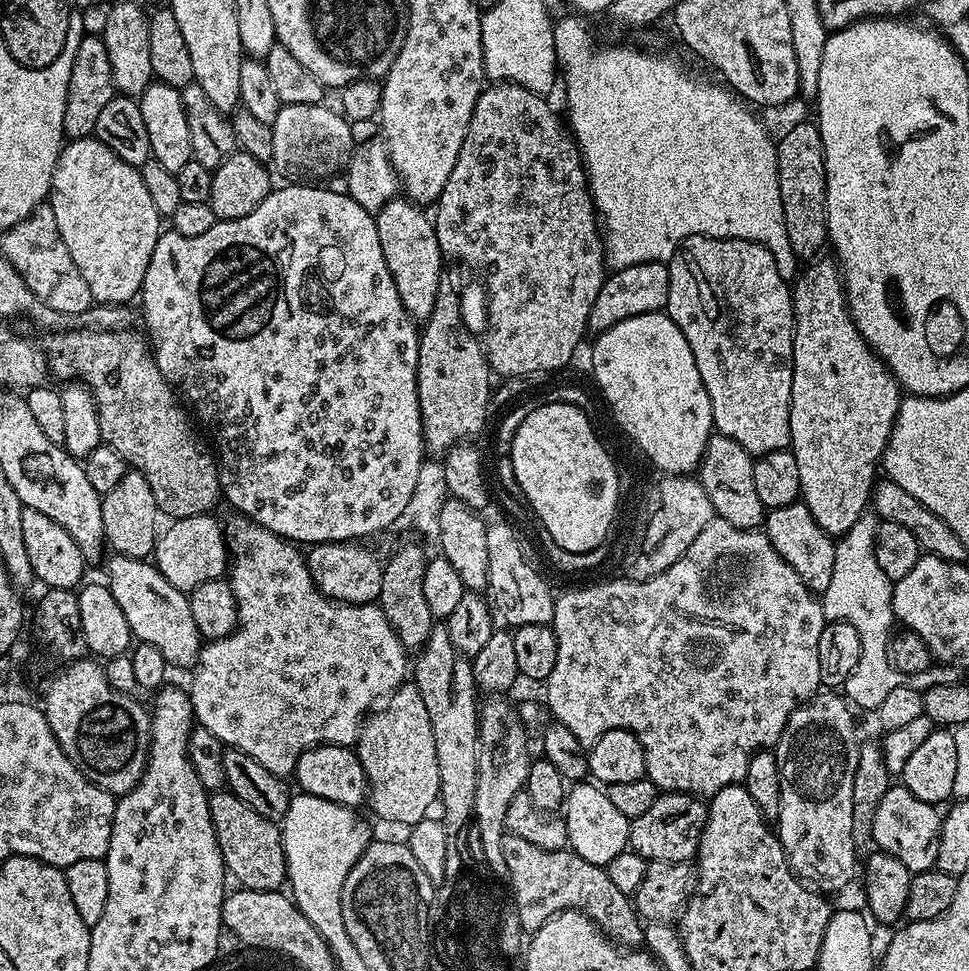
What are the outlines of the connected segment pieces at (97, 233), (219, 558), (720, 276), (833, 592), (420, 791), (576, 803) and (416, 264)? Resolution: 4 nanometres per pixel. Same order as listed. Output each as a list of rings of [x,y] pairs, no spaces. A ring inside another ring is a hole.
[[[68,140],[60,149],[60,157],[52,175],[50,203],[54,210],[54,222],[58,222],[58,234],[74,258],[86,286],[90,286],[93,301],[100,306],[124,306],[139,297],[144,287],[146,266],[150,266],[150,254],[162,231],[162,218],[154,210],[154,202],[146,191],[140,177],[139,168],[132,168],[114,150],[110,150],[101,140]]]
[[[215,515],[191,516],[181,520],[172,520],[169,528],[156,537],[154,563],[170,582],[180,592],[190,594],[202,582],[219,580],[229,571],[230,549],[226,543],[226,532],[215,520]]]
[[[691,236],[680,243],[680,250],[667,261],[669,270],[669,300],[666,307],[667,316],[682,330],[690,350],[694,354],[694,362],[698,366],[698,374],[702,374],[702,382],[706,386],[706,394],[710,398],[712,426],[716,432],[726,434],[726,438],[734,438],[742,450],[751,456],[765,456],[771,452],[783,452],[791,445],[790,434],[790,402],[792,401],[792,327],[796,319],[792,313],[792,289],[789,281],[782,278],[770,250],[749,240],[719,240],[713,236]]]
[[[865,514],[846,530],[844,536],[836,540],[834,554],[834,571],[830,577],[830,586],[822,593],[825,621],[846,622],[858,630],[858,638],[862,642],[862,654],[858,658],[858,666],[854,666],[854,674],[846,678],[842,689],[849,705],[860,708],[879,710],[882,701],[898,686],[905,683],[905,673],[899,672],[892,665],[890,637],[893,635],[894,617],[892,615],[892,586],[894,581],[882,574],[878,567],[876,550],[875,515]]]
[[[412,682],[401,684],[383,706],[365,719],[354,751],[368,779],[367,803],[372,803],[373,810],[382,819],[411,826],[431,813],[428,811],[440,795],[438,759],[422,694]]]
[[[576,782],[567,789],[562,815],[568,831],[568,848],[586,862],[606,866],[628,848],[629,821],[610,803],[607,791],[592,782]]]
[[[407,198],[399,199],[385,199],[374,213],[378,242],[382,245],[382,258],[386,258],[390,278],[394,278],[394,290],[398,290],[398,298],[402,298],[402,306],[413,321],[423,322],[430,318],[430,310],[434,310],[442,275],[440,267],[446,260],[438,246],[433,217],[429,213],[427,216],[421,205]]]

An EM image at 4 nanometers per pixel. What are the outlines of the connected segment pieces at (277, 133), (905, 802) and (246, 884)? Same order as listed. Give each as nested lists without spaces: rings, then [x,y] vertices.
[[[324,104],[281,107],[278,118],[272,123],[273,165],[277,164],[288,178],[316,178],[312,176],[332,176],[343,169],[352,156],[354,139],[353,125],[335,107]]]
[[[889,786],[874,810],[871,843],[879,851],[889,852],[894,858],[904,861],[913,874],[931,872],[938,858],[941,819],[937,805],[914,798],[914,794],[910,794],[910,790],[903,786]]]
[[[227,790],[213,792],[207,797],[212,819],[212,833],[218,838],[218,850],[223,867],[237,880],[240,888],[259,892],[277,891],[288,875],[284,842],[280,839],[277,821],[262,818]]]

